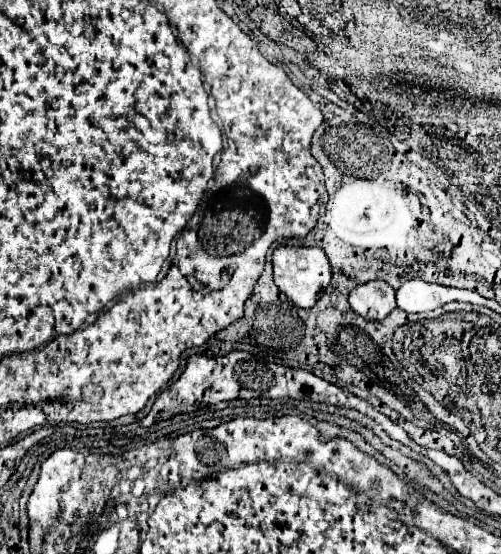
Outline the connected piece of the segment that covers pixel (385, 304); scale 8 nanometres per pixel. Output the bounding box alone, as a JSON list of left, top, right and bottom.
[348,282,396,320]

